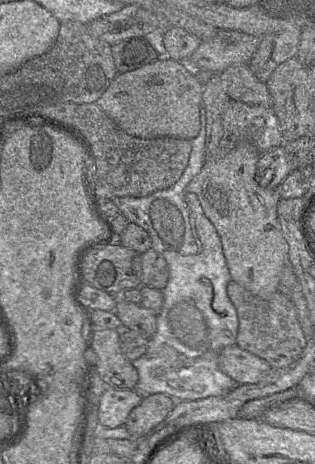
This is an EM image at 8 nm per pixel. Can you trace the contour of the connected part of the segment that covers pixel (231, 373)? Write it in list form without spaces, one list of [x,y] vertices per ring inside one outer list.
[[[236,344],[227,346],[220,352],[218,367],[238,384],[256,384],[272,370],[267,361]]]

